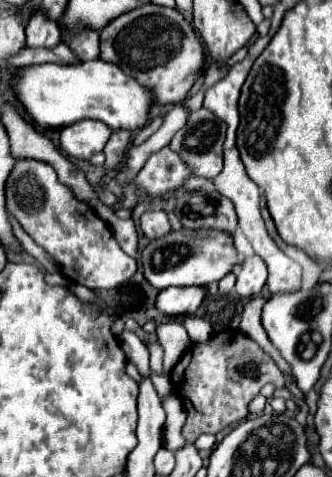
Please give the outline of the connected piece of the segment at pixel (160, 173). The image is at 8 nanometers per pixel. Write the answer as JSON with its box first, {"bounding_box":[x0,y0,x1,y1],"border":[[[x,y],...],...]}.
{"bounding_box":[134,147,191,197],"border":[[[163,147],[147,159],[134,183],[142,186],[147,195],[157,197],[171,189],[177,189],[187,177],[191,177],[189,167],[185,167],[185,163],[181,163],[181,159],[177,159],[177,155],[169,151],[169,147]]]}

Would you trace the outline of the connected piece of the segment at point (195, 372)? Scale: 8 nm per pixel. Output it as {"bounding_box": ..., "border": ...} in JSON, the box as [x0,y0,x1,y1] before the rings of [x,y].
{"bounding_box":[171,331,285,443],"border":[[[221,331],[207,343],[195,343],[171,371],[171,381],[187,407],[187,423],[183,427],[187,443],[195,443],[201,433],[217,435],[231,423],[247,417],[247,405],[259,395],[263,385],[273,383],[275,389],[285,387],[285,377],[275,361],[239,331]]]}

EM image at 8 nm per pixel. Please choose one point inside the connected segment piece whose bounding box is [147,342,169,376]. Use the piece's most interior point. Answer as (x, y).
(155, 350)

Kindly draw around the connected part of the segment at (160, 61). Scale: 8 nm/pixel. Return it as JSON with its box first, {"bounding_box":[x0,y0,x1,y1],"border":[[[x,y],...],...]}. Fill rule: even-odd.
{"bounding_box":[101,3,205,103],"border":[[[147,3],[137,11],[129,11],[113,19],[113,23],[109,23],[105,31],[101,31],[101,59],[121,65],[127,75],[133,75],[141,85],[153,89],[155,103],[181,103],[205,65],[205,49],[197,39],[191,21],[181,11]]]}

